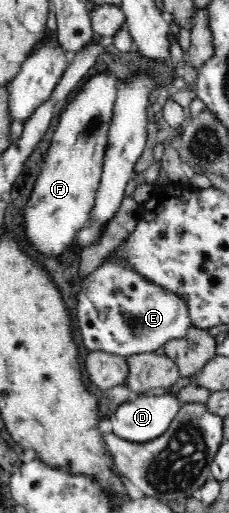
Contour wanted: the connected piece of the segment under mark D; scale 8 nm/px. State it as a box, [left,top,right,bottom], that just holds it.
[110,389,181,444]

